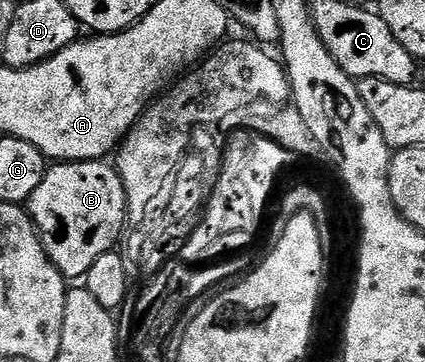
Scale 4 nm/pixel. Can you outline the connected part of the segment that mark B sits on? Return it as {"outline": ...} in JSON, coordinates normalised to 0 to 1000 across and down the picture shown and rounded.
{"outline":[[[242,439],[122,453],[59,575],[73,591],[111,710],[158,771],[202,768],[209,738],[282,674],[299,622],[294,517],[278,467]]]}

